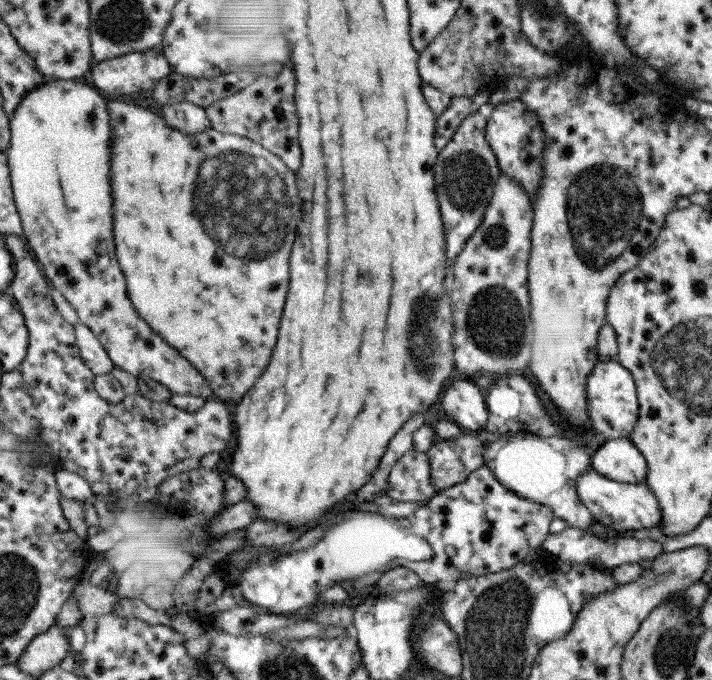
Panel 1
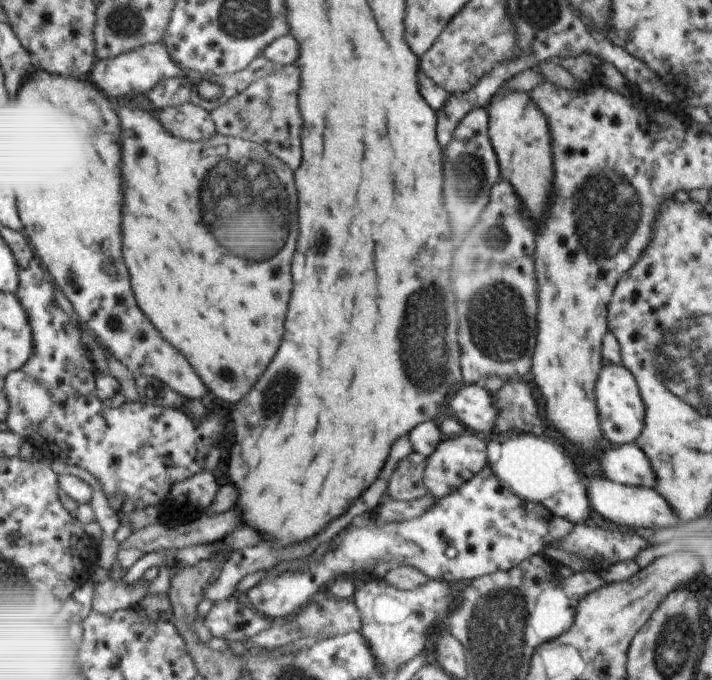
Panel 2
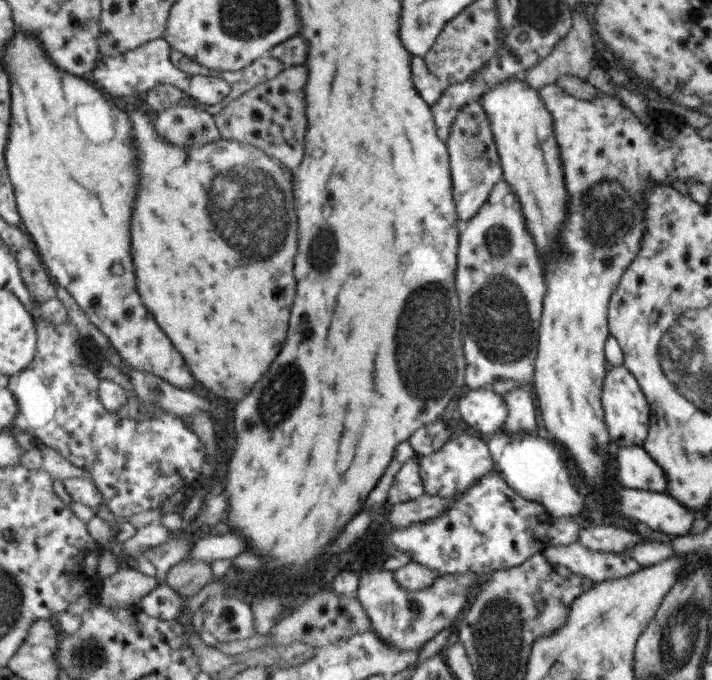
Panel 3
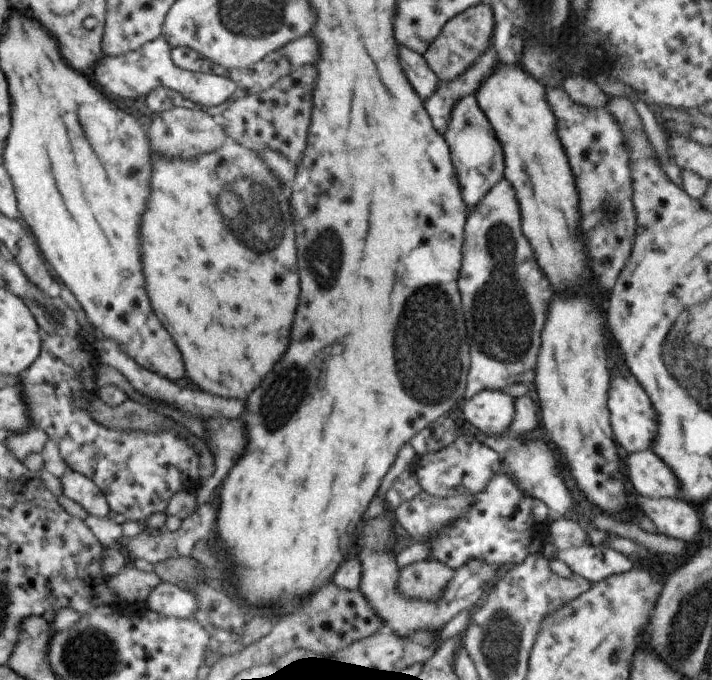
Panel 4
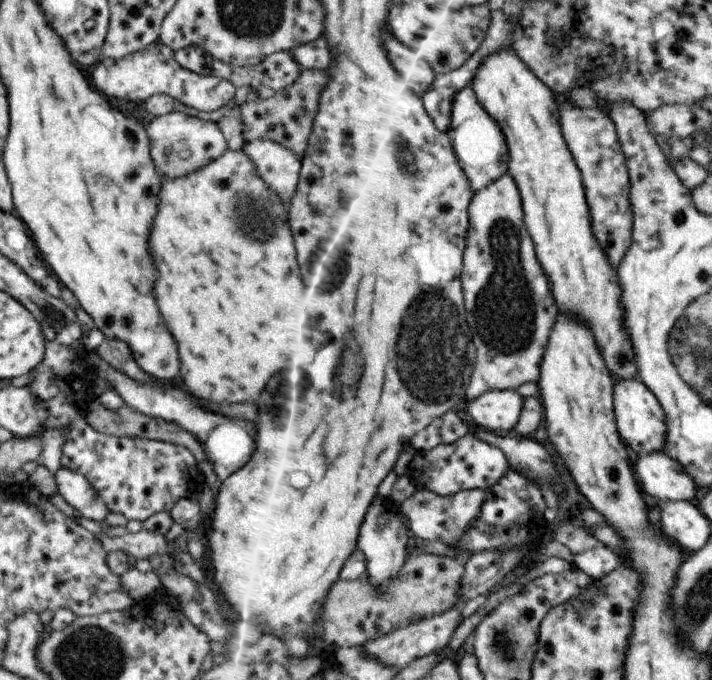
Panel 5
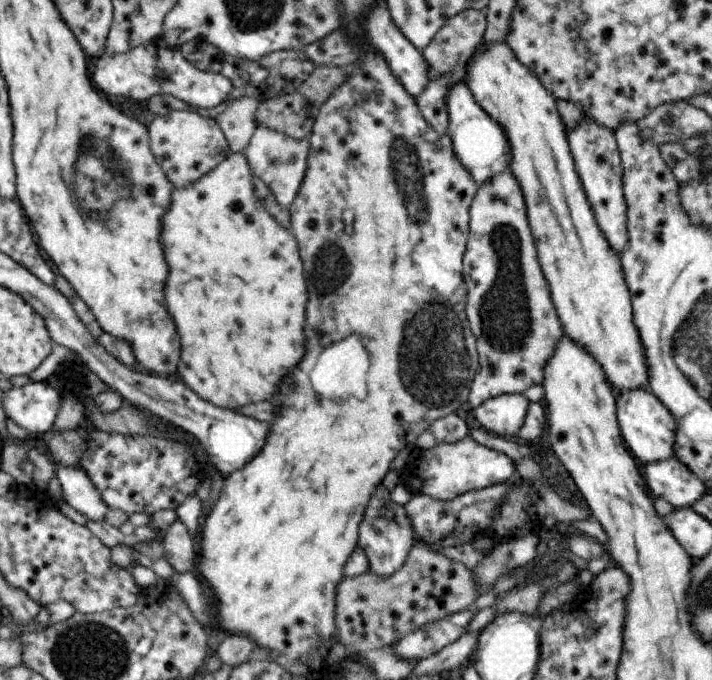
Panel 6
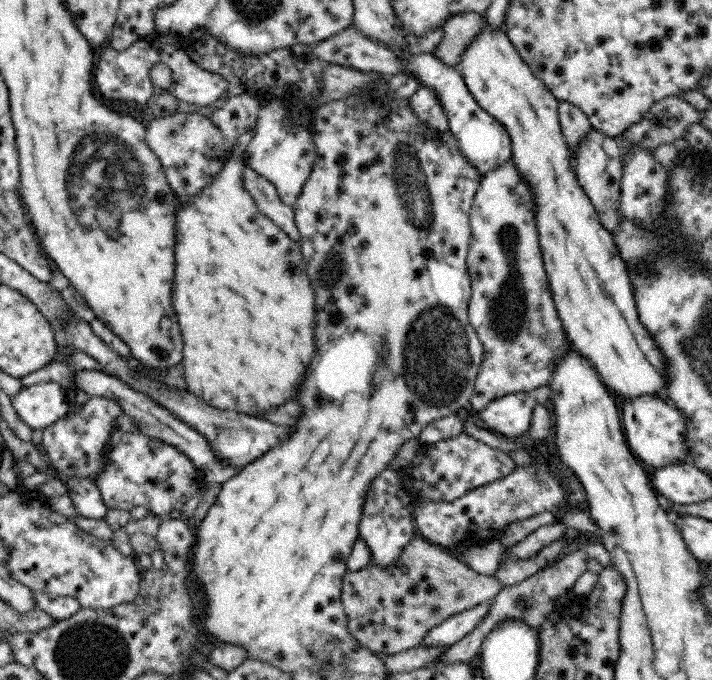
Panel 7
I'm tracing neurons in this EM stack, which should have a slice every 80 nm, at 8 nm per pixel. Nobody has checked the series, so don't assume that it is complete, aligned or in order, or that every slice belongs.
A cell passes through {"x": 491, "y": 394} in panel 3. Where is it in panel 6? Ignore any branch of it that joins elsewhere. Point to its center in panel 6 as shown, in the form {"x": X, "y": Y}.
{"x": 504, "y": 415}

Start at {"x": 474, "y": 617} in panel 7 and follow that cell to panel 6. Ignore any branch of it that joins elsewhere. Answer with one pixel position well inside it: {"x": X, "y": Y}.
{"x": 423, "y": 643}

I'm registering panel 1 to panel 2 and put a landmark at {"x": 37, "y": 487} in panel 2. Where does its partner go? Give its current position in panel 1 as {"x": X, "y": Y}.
{"x": 37, "y": 487}

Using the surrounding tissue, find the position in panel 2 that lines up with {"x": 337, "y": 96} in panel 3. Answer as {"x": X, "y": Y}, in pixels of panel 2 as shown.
{"x": 337, "y": 96}

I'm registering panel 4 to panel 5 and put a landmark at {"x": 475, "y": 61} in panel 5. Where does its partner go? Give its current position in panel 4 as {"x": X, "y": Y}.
{"x": 474, "y": 64}

